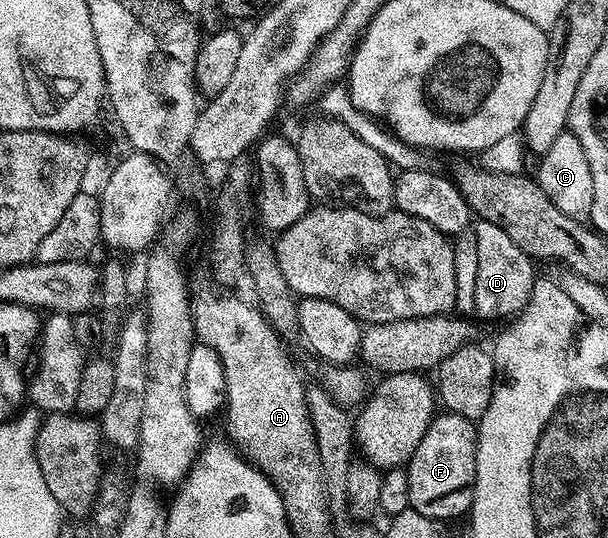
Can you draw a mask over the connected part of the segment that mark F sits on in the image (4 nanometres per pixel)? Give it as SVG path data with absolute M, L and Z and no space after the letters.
M438 413L419 449L409 459L409 506L414 511L442 521L468 516L473 509L473 478L477 468L477 428L474 420L448 413Z

